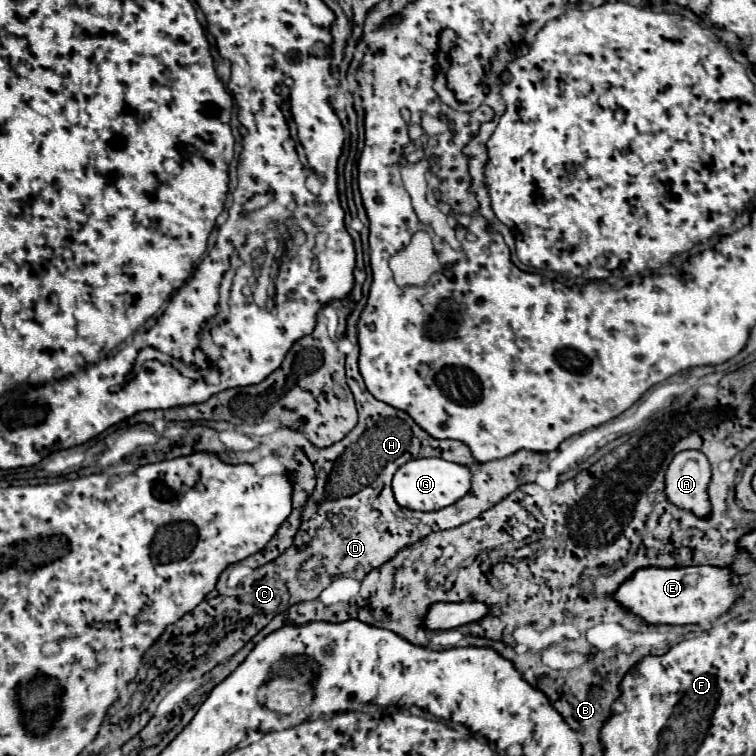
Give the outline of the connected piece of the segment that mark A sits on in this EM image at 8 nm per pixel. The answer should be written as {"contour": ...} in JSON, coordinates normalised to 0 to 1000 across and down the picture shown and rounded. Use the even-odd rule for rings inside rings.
{"contour":[[[927,595],[898,598],[880,627],[880,656],[888,667],[909,675],[925,685],[940,677],[935,643],[940,635],[940,616]]]}

